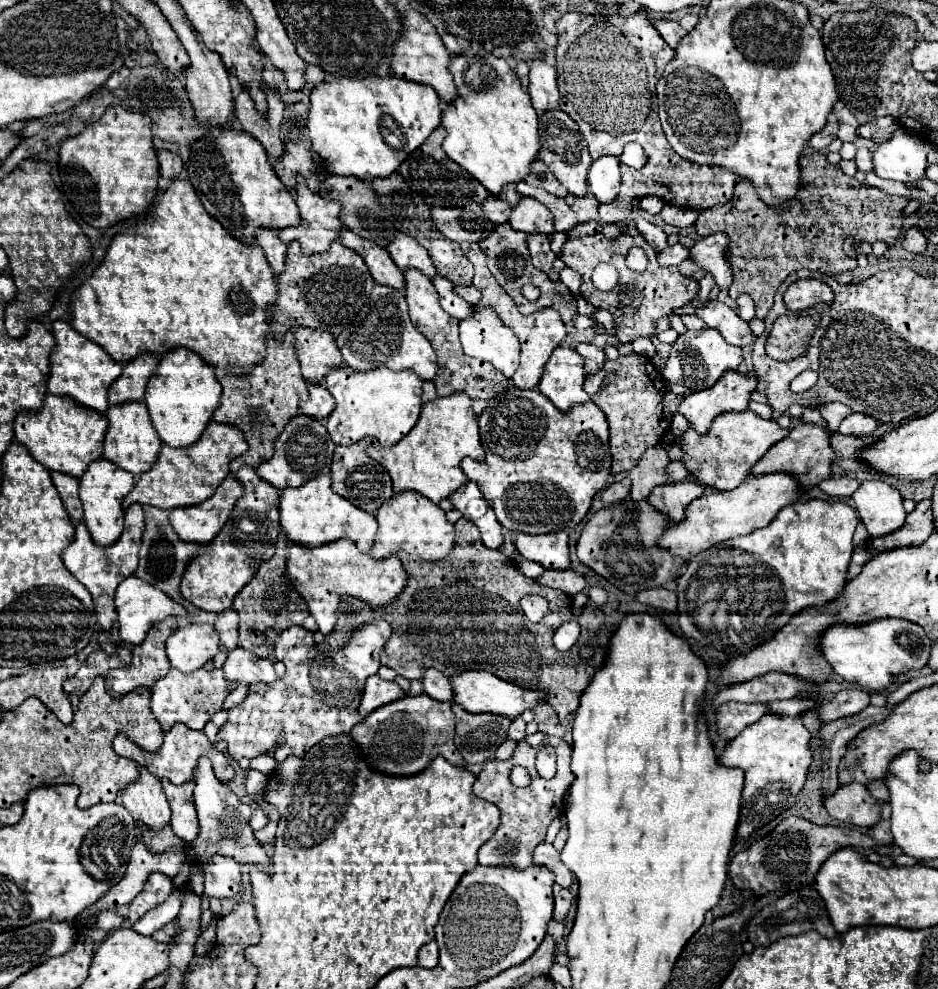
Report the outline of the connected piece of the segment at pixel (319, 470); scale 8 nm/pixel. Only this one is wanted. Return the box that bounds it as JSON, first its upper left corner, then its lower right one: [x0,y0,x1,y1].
[256,414,336,490]

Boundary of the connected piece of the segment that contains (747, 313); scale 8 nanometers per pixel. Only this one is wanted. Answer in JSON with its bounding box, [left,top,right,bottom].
[736,294,754,322]

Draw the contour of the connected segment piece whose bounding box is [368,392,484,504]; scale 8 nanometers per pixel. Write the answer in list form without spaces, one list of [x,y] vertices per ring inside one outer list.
[[[458,392],[426,402],[422,406],[418,424],[398,444],[394,444],[394,448],[370,446],[368,456],[390,472],[394,492],[414,490],[438,504],[440,500],[448,498],[450,492],[468,482],[466,474],[460,468],[462,458],[470,456],[474,460],[484,460],[476,414],[472,412],[472,398]]]

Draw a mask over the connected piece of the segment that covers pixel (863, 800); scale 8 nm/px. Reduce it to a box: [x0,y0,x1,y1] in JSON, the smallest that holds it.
[824,784,880,826]

